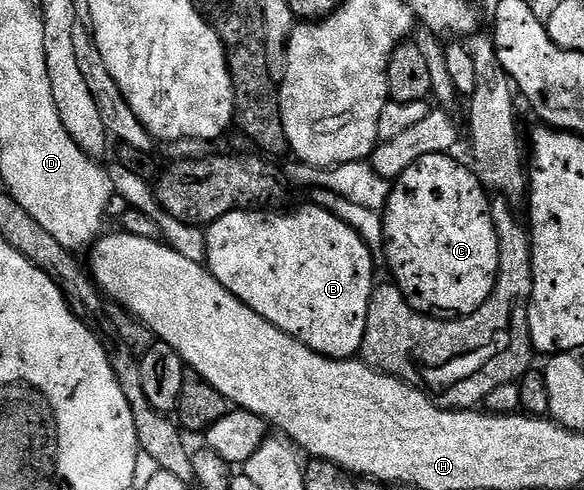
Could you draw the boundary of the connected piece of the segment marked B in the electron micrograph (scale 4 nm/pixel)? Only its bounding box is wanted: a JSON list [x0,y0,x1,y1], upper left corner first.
[204,203,376,360]

